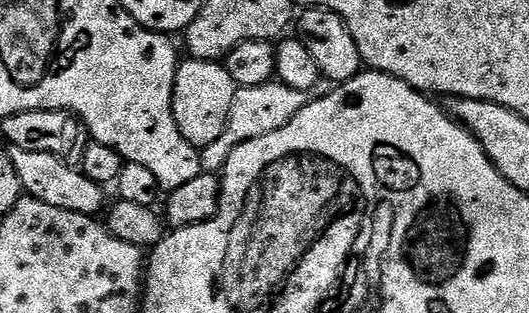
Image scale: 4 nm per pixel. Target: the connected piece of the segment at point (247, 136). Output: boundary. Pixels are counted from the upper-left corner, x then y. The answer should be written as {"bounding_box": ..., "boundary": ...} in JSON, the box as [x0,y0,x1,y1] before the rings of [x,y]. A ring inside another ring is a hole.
{"bounding_box":[201,80,312,174],"boundary":[[[277,80],[259,86],[237,87],[232,100],[232,112],[228,116],[228,124],[224,132],[213,144],[201,147],[203,171],[207,174],[218,174],[226,167],[228,156],[232,156],[232,152],[240,148],[240,144],[248,140],[256,140],[260,136],[268,136],[268,132],[280,132],[280,128],[291,122],[310,101],[312,98],[307,91],[288,88]]]}

